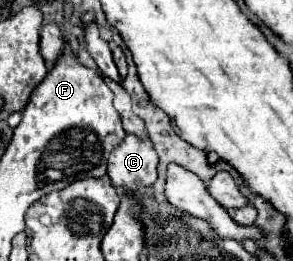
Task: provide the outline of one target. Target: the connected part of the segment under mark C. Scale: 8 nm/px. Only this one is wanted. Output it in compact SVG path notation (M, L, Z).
M126 135L122 143L110 153L108 159L108 177L114 187L126 191L138 191L152 187L158 173L158 155L150 145L148 137Z

